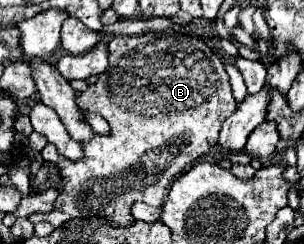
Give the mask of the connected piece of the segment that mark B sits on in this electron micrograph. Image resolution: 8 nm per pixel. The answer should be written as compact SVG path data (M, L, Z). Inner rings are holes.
M163 30L145 32L139 36L113 36L107 48L107 70L99 74L97 84L81 92L77 102L83 110L101 114L111 124L111 132L107 136L95 136L91 142L85 142L85 156L79 162L59 158L55 146L51 144L41 150L45 162L53 162L59 166L63 184L59 190L59 198L55 200L55 208L49 214L29 216L33 224L47 220L55 228L59 228L65 220L91 218L95 214L111 218L115 224L131 224L131 202L147 202L151 206L161 206L171 182L179 178L197 156L207 154L217 144L221 122L237 108L223 60L213 54L213 50L203 40L197 40L183 32Z

